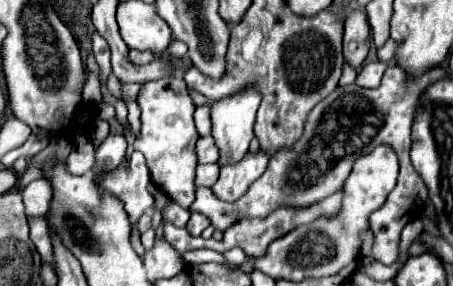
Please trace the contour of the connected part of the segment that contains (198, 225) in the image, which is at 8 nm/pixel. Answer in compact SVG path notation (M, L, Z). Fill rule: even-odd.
M193 212L193 214L191 214L191 220L189 220L189 224L187 224L187 230L189 230L193 236L199 236L207 226L209 226L207 216Z

